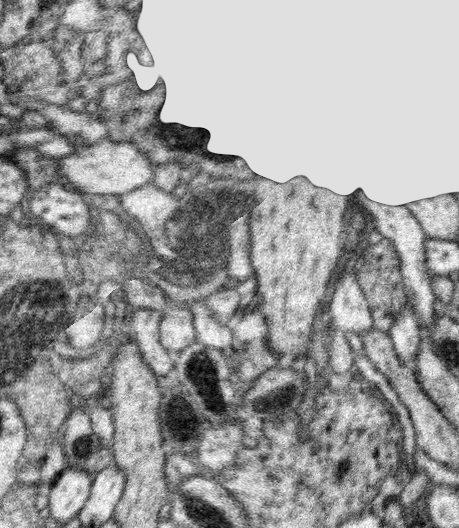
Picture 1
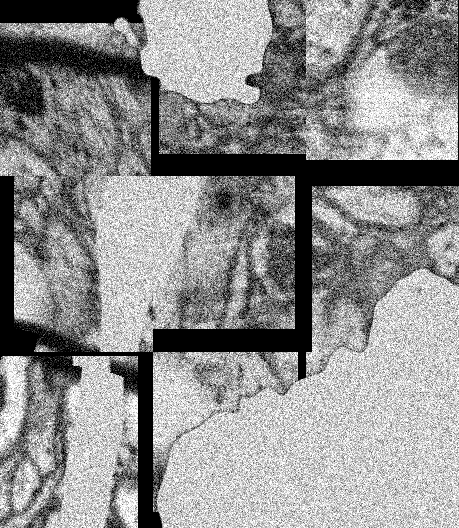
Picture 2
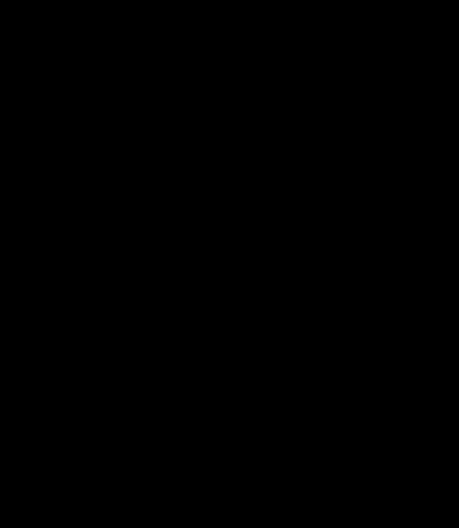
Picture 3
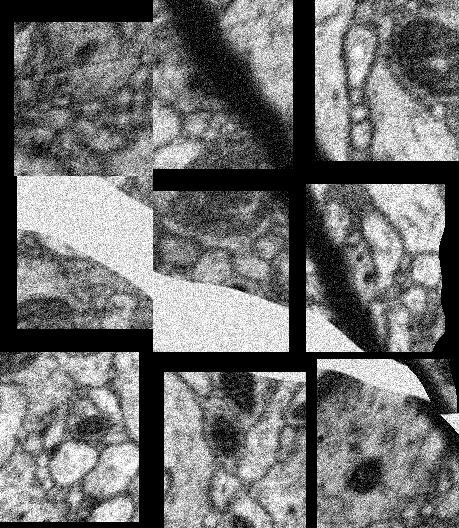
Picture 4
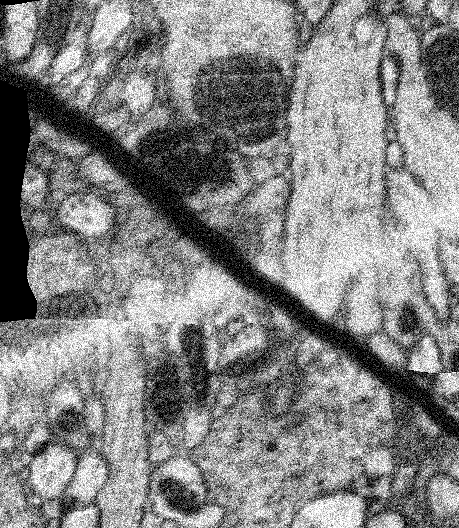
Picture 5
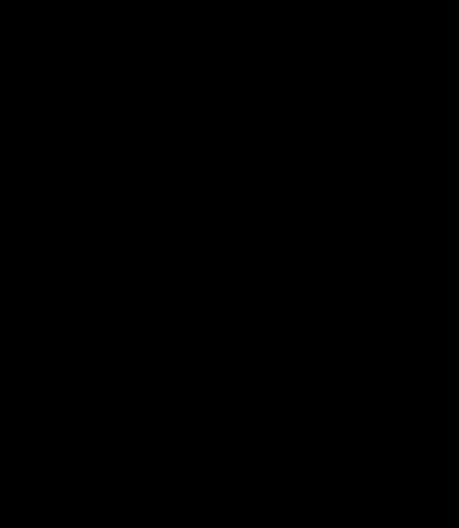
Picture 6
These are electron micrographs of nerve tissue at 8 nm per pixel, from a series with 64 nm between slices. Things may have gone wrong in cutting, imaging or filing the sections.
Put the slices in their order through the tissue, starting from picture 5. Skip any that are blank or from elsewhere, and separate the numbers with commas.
5, 1, 4, 2

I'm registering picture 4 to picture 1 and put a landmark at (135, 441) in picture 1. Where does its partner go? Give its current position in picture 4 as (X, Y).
(176, 447)

